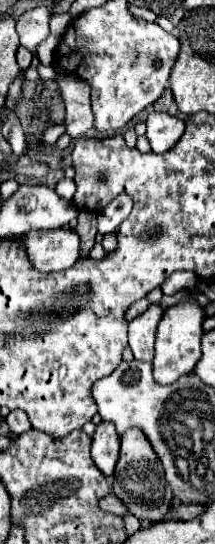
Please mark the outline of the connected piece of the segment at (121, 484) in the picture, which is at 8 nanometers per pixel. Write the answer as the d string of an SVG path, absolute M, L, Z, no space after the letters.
M127 430L125 434L121 434L121 454L115 466L111 490L129 508L129 514L137 516L143 526L163 522L171 512L173 492L167 488L161 462L157 454L153 454L153 448L149 446L149 440L145 438L145 434L141 434L141 430Z

